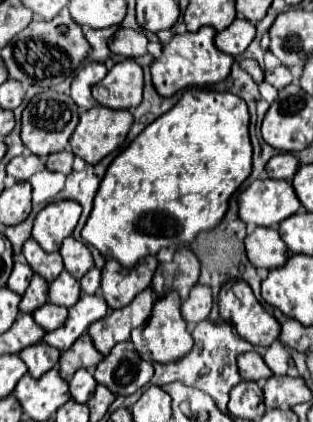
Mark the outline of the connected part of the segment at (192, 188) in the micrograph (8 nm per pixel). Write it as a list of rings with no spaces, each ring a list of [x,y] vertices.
[[[190,88],[182,94],[182,98],[178,100],[178,104],[168,110],[166,114],[162,114],[160,118],[156,118],[150,126],[146,126],[132,142],[128,148],[124,148],[108,166],[106,174],[104,174],[104,182],[100,184],[100,194],[96,194],[96,202],[94,208],[88,216],[88,222],[82,228],[82,238],[86,242],[90,242],[94,248],[100,250],[102,256],[110,256],[114,260],[118,260],[122,266],[134,266],[140,258],[148,256],[148,254],[158,254],[160,248],[170,248],[170,246],[180,246],[182,242],[190,244],[198,232],[204,230],[212,230],[222,218],[224,218],[224,210],[228,210],[228,200],[230,196],[236,192],[236,188],[248,178],[250,170],[252,170],[252,144],[250,144],[250,136],[248,136],[248,124],[250,124],[250,116],[248,116],[248,106],[242,98],[238,98],[232,92],[214,92],[214,90],[202,90],[202,88]]]

